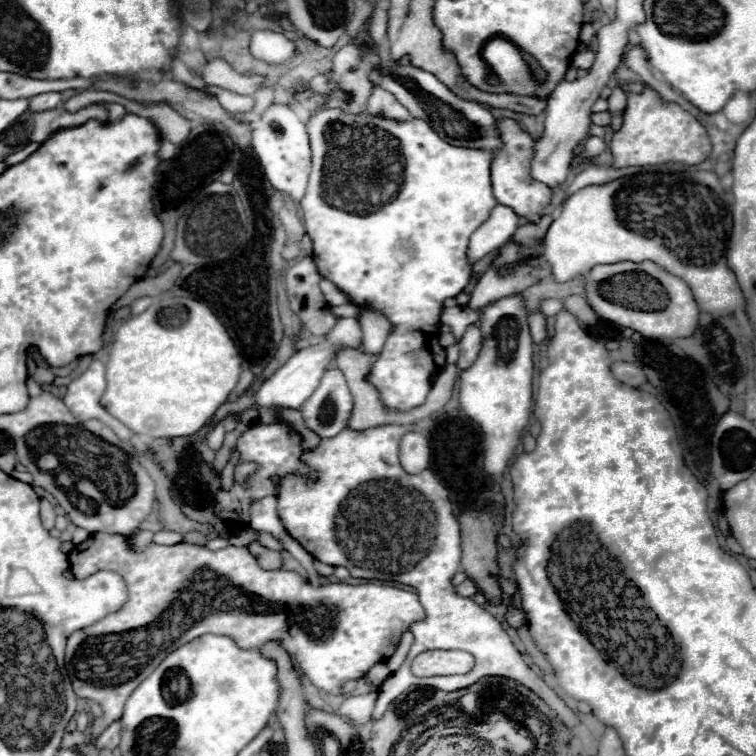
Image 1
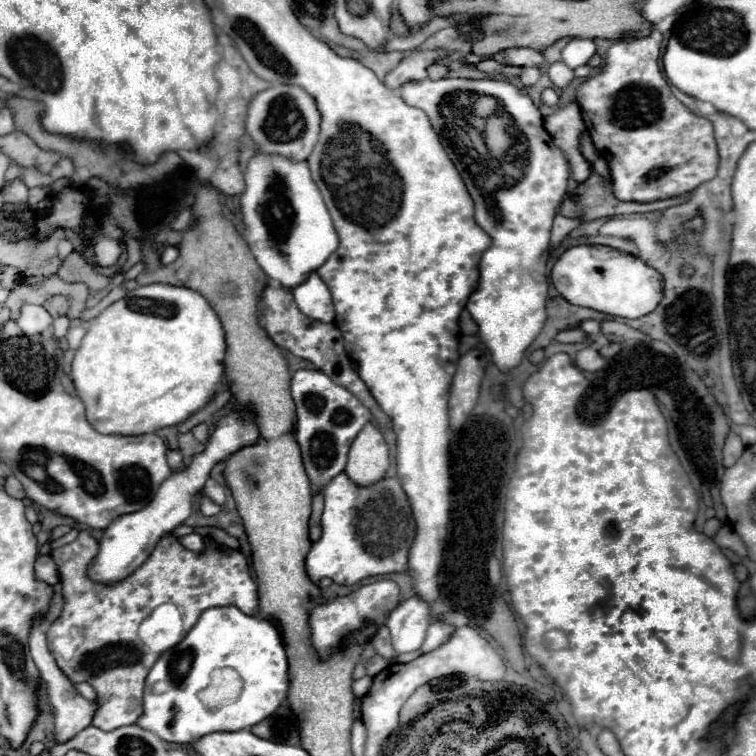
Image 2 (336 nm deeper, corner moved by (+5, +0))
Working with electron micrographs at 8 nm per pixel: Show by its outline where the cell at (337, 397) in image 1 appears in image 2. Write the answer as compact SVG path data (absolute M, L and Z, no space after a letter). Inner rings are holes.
M300 369L292 373L292 397L296 403L296 441L302 449L302 461L312 489L318 491L344 471L350 443L372 419L372 413L346 387L338 385L318 369Z

